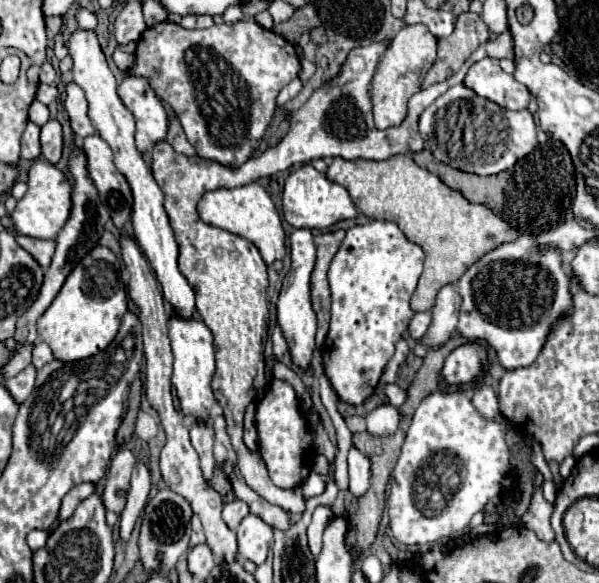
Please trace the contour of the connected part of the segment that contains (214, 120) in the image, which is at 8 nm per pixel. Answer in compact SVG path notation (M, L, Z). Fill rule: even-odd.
M240 20L234 24L220 22L206 30L186 30L180 24L160 22L146 28L140 36L132 72L146 78L154 92L178 114L188 142L196 148L200 158L214 160L226 168L238 168L252 158L252 152L262 142L274 116L276 96L286 84L298 78L300 60L292 42L262 28L256 20Z

